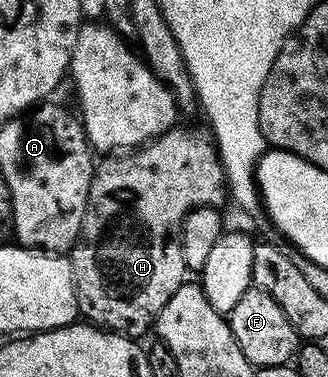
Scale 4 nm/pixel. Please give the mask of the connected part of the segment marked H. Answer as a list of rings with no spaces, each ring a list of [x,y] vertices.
[[[177,127],[166,131],[160,137],[155,137],[148,144],[139,146],[124,157],[121,161],[112,161],[116,159],[104,159],[104,161],[95,166],[92,174],[92,182],[90,183],[90,195],[86,203],[86,215],[82,219],[82,227],[75,245],[70,250],[70,260],[72,263],[72,274],[74,275],[74,287],[76,288],[76,308],[79,316],[85,322],[100,326],[110,333],[120,333],[123,337],[131,337],[133,339],[143,338],[143,333],[153,328],[158,319],[158,315],[162,311],[162,307],[166,307],[166,303],[170,303],[170,295],[174,295],[174,291],[178,291],[178,287],[182,287],[186,283],[186,274],[189,272],[186,263],[182,259],[182,226],[186,215],[195,209],[201,209],[204,205],[213,207],[223,206],[226,201],[226,182],[224,180],[224,165],[220,162],[220,158],[216,152],[216,146],[213,138],[207,132],[199,133],[196,129],[183,129]]]

